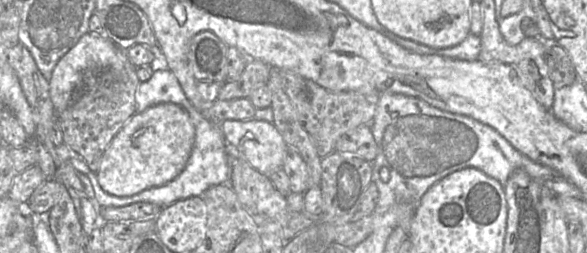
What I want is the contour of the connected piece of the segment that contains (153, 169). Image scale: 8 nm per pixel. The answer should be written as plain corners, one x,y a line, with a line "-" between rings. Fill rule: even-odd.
161,103
136,112
106,148
97,171
98,183
102,190
117,197
165,185
185,168
194,141
194,125
181,106

